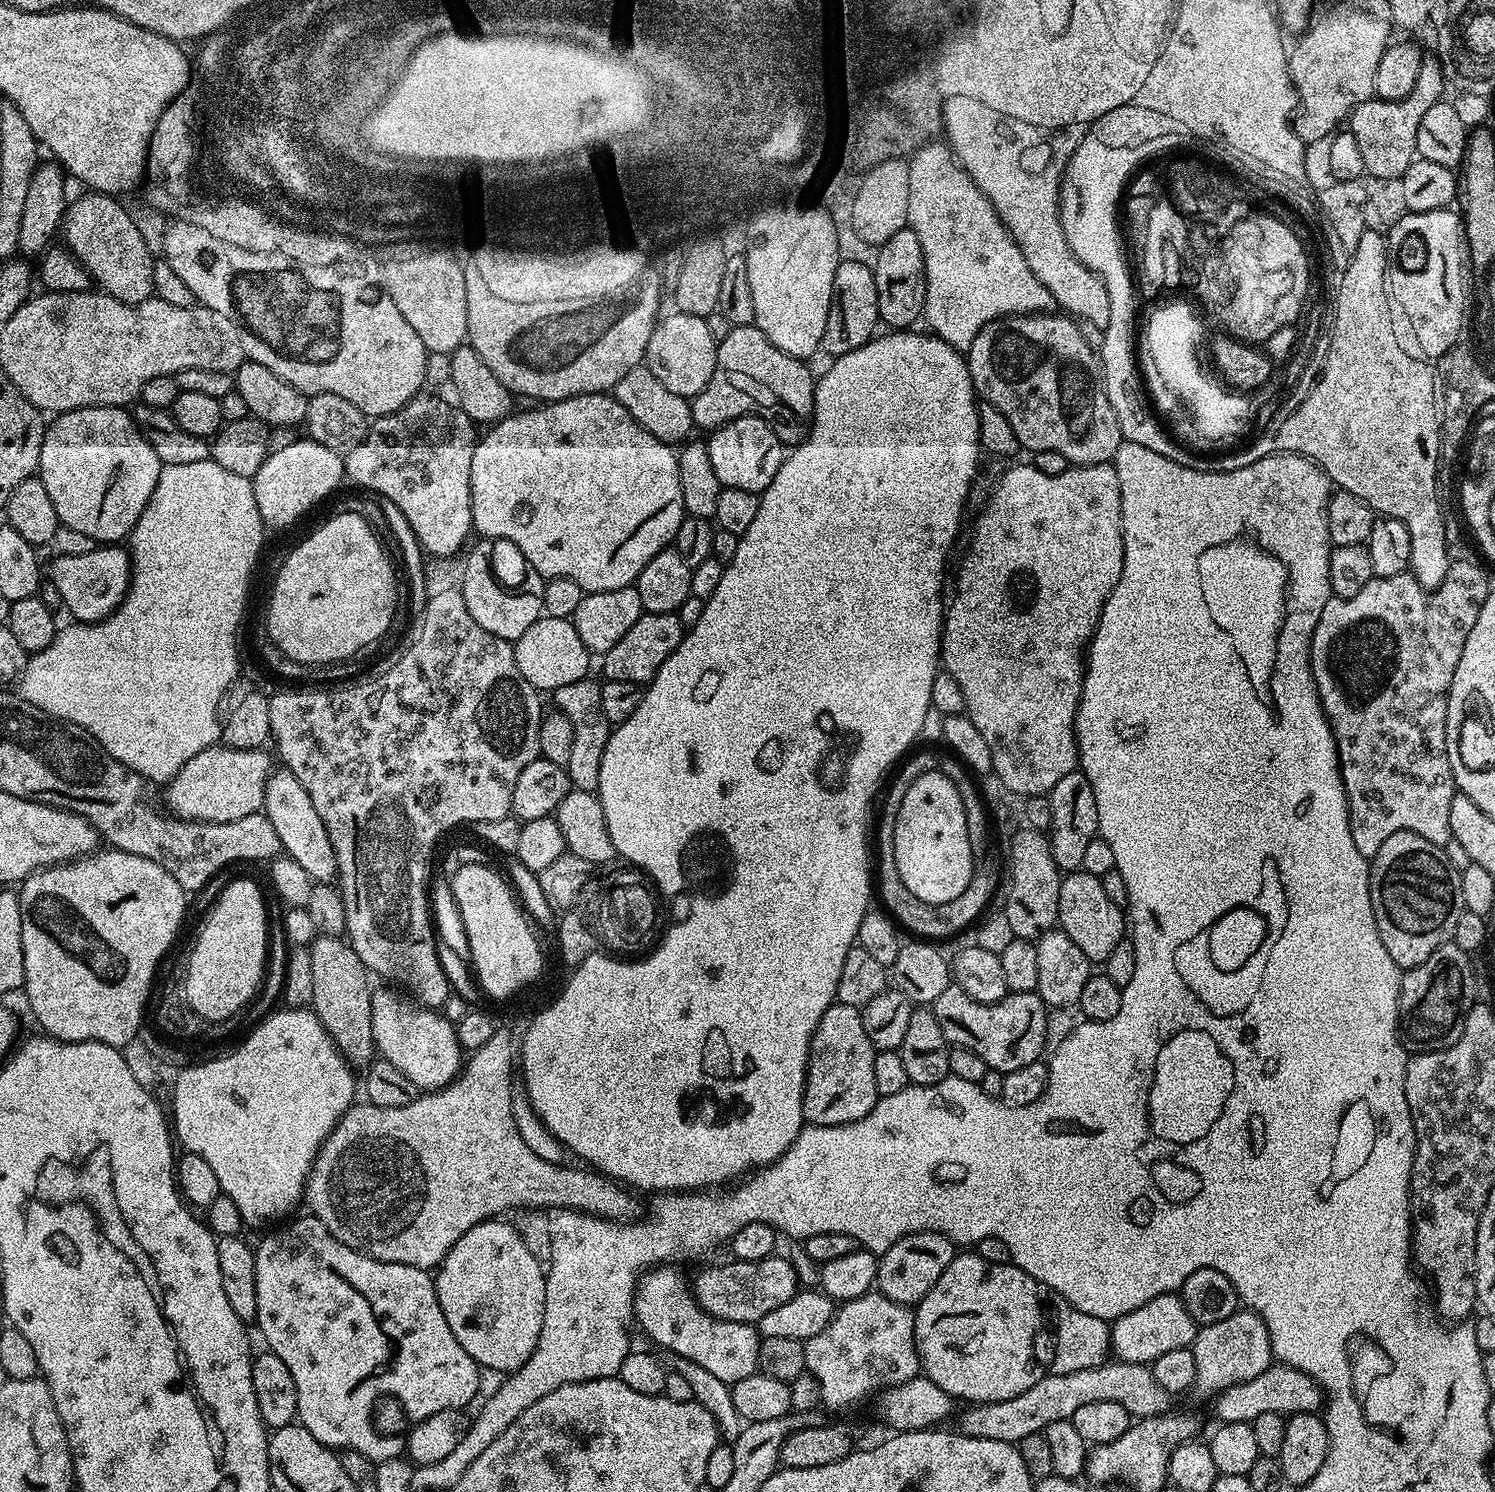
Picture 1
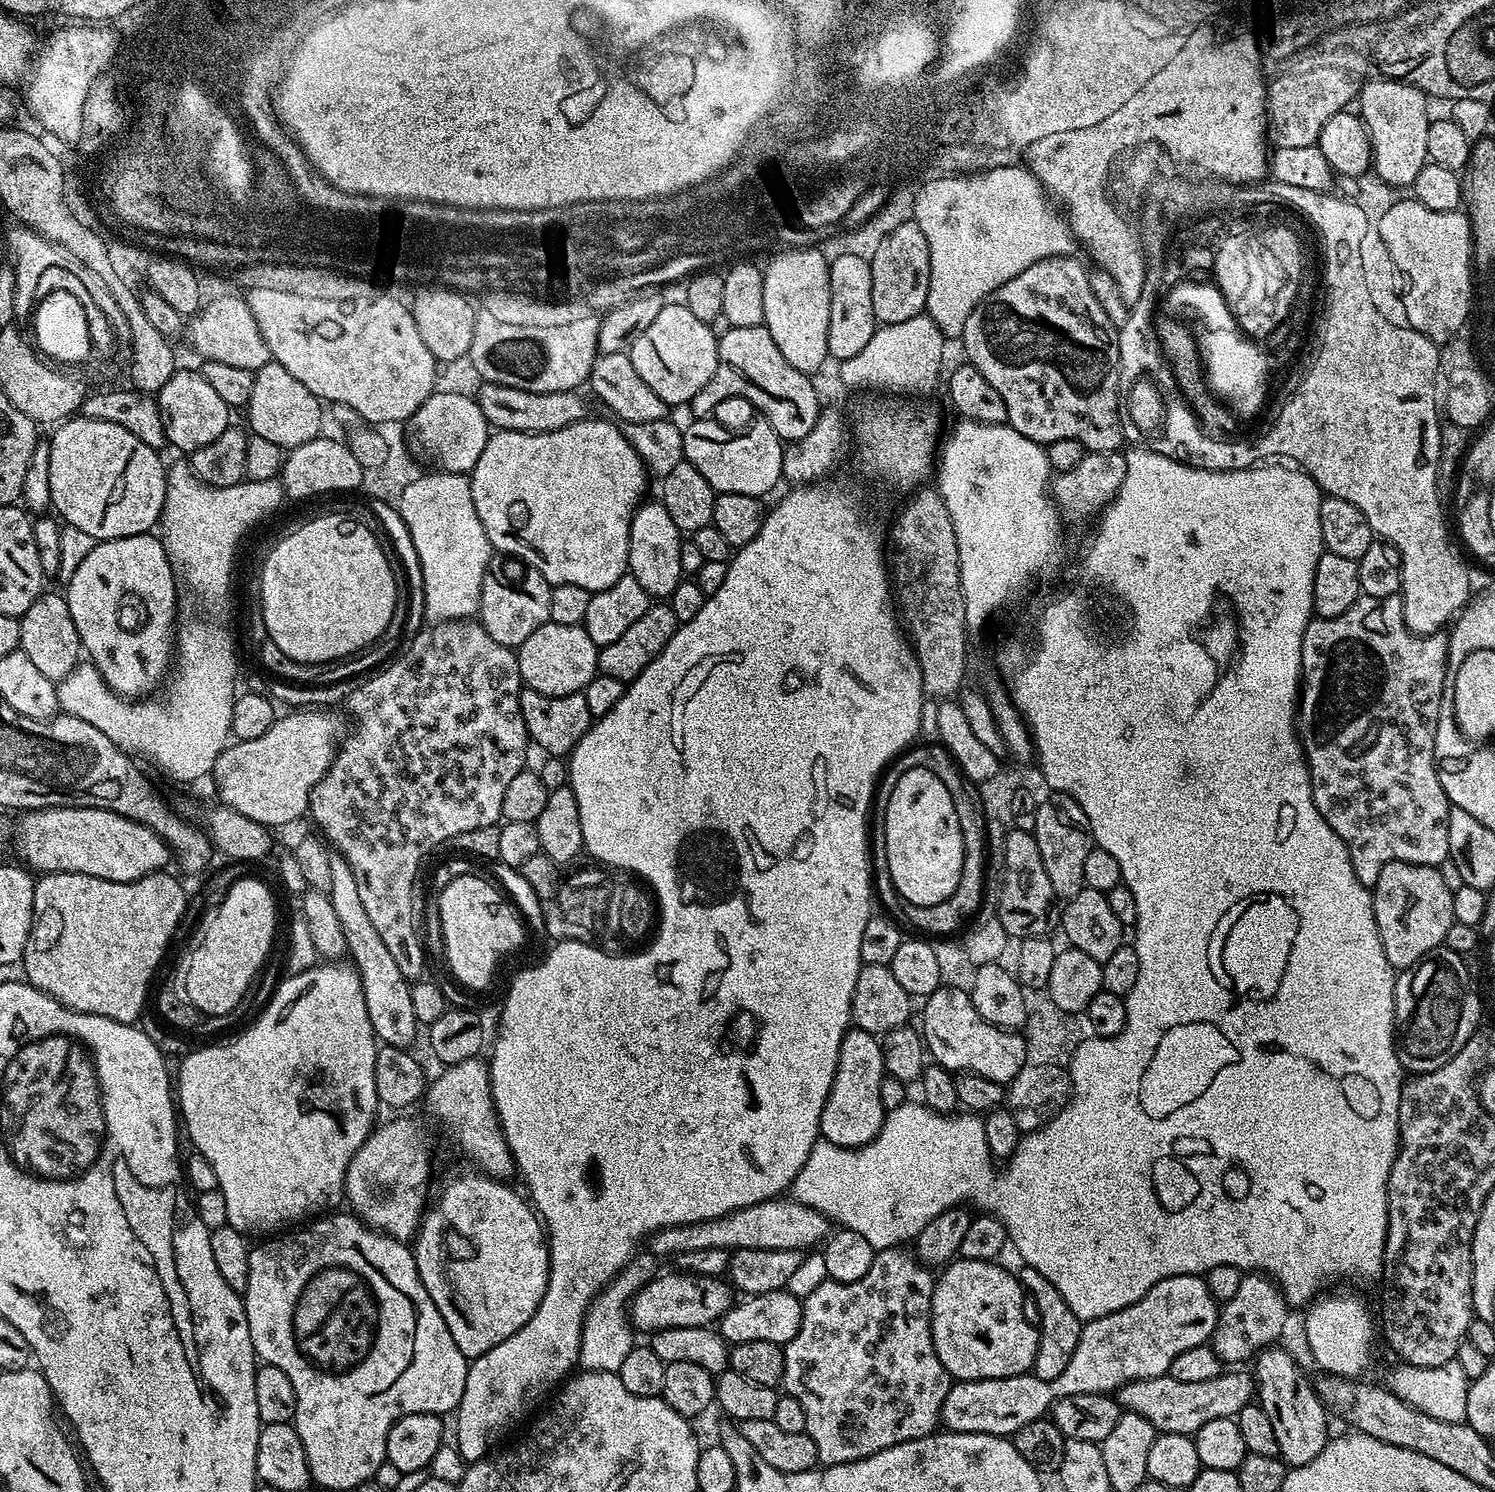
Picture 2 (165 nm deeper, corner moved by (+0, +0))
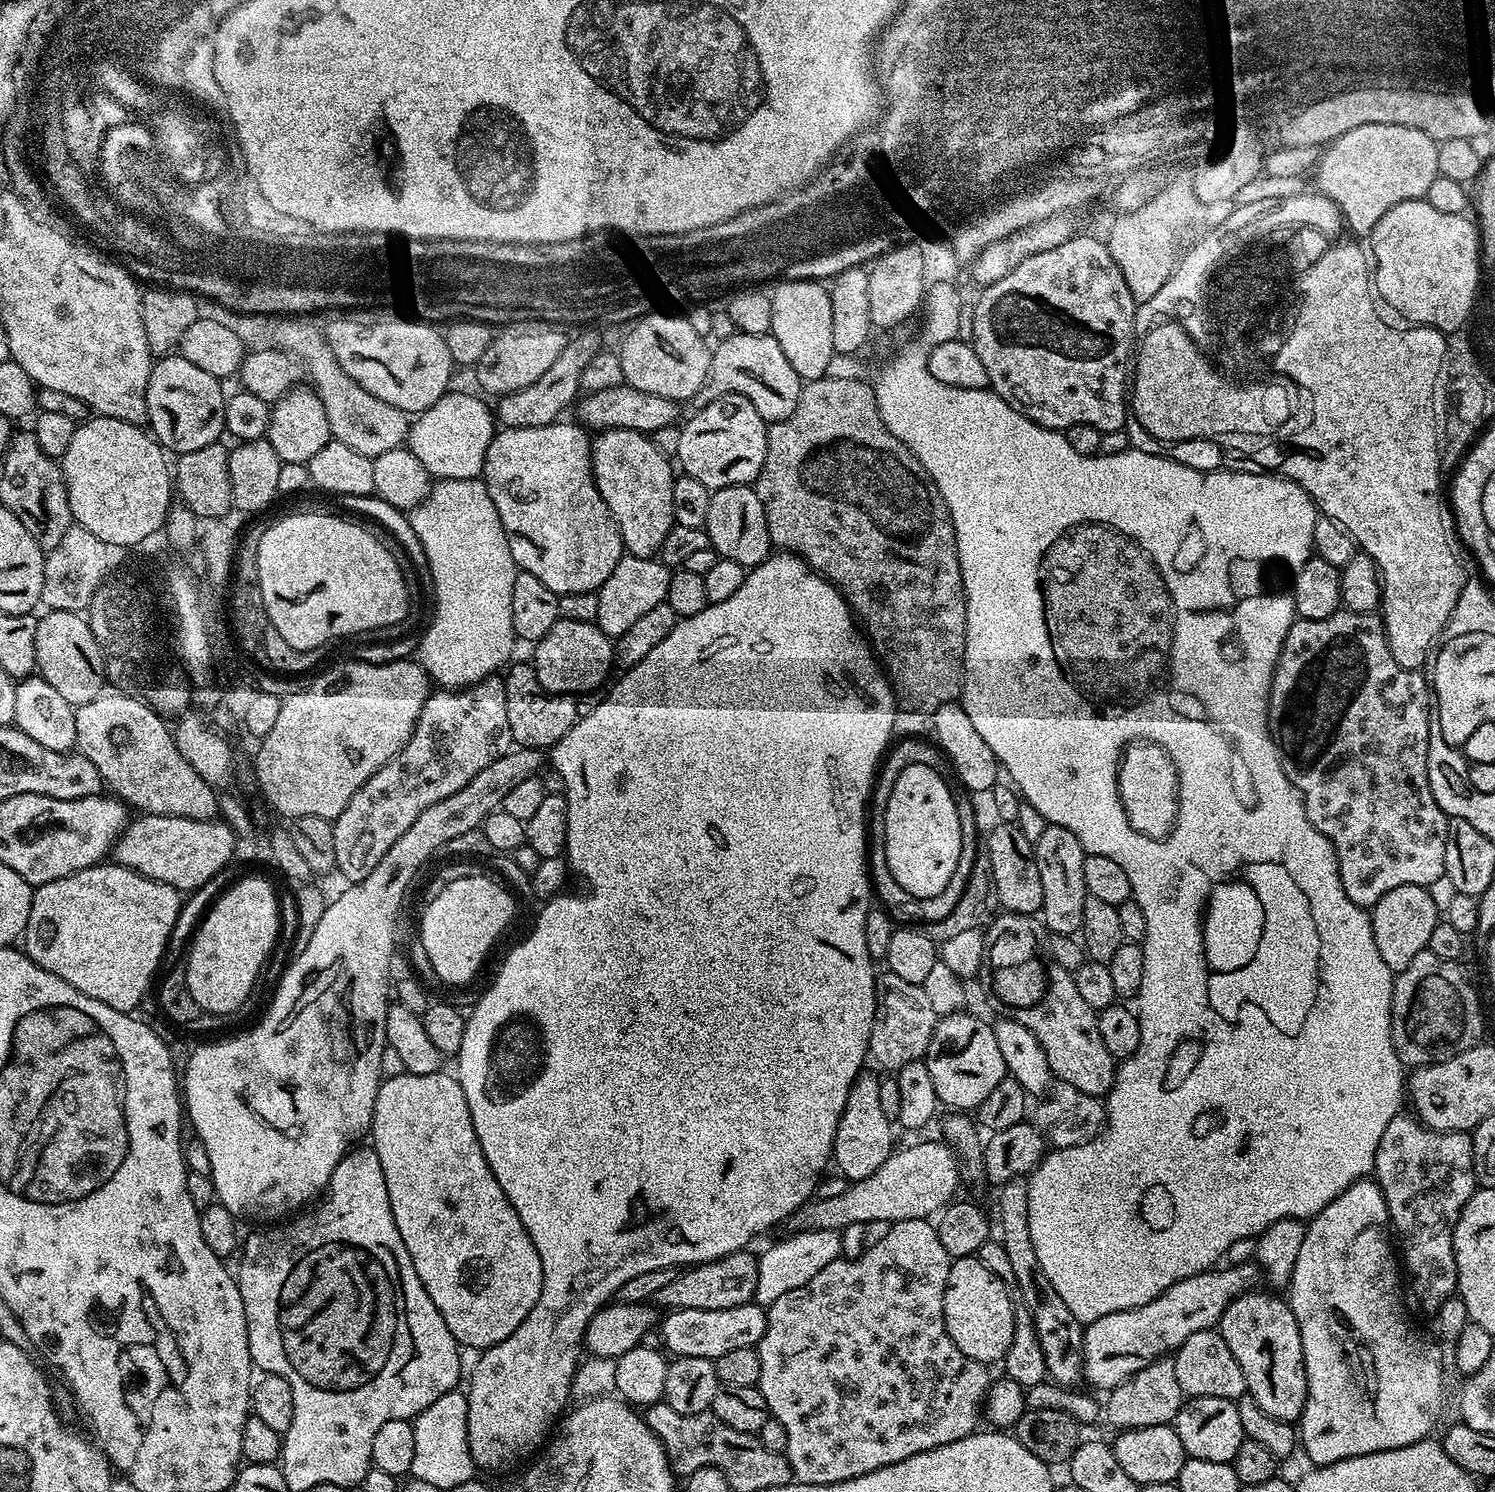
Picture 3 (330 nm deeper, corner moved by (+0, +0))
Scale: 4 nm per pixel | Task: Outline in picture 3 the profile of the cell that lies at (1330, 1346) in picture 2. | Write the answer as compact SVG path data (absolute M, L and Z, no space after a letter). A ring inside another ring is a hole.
M1375 1179L1356 1180L1345 1192L1338 1194L1338 1198L1330 1201L1318 1215L1307 1221L1302 1246L1298 1250L1298 1262L1294 1262L1290 1303L1294 1318L1300 1323L1304 1369L1308 1379L1308 1397L1298 1421L1298 1444L1302 1452L1304 1448L1305 1454L1308 1455L1309 1465L1333 1464L1362 1454L1374 1454L1382 1450L1394 1450L1417 1444L1431 1433L1428 1431L1435 1426L1436 1419L1440 1416L1440 1407L1444 1404L1444 1360L1440 1357L1441 1345L1435 1339L1427 1340L1418 1329L1412 1328L1412 1320L1408 1317L1403 1302L1400 1301L1400 1276L1402 1280L1398 1256L1394 1251L1394 1240L1390 1235L1386 1198Z

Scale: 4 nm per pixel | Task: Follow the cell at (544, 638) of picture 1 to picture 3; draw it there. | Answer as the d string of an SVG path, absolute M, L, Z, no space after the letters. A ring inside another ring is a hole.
M557 620L554 626L541 640L535 641L536 653L530 657L532 669L536 672L538 682L547 692L553 694L583 694L601 687L600 683L608 676L608 671L614 668L614 644L609 636L602 634L602 630L595 623L570 622Z

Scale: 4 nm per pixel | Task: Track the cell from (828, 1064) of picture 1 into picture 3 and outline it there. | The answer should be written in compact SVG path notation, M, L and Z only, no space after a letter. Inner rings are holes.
M861 1071L859 1078L854 1082L846 1098L846 1110L842 1110L842 1118L834 1134L832 1160L840 1167L839 1175L848 1182L870 1178L870 1174L874 1174L874 1170L878 1170L878 1166L882 1166L882 1162L886 1162L886 1158L890 1158L894 1151L894 1143L892 1144L894 1124L893 1121L886 1119L881 1109L879 1093L881 1077L868 1071Z

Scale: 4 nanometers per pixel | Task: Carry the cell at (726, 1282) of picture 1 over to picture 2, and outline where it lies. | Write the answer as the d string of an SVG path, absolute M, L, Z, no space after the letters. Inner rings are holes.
M669 1272L669 1276L657 1275L649 1280L632 1297L630 1319L637 1333L655 1334L667 1328L706 1328L719 1322L732 1308L734 1289L727 1279L696 1276L693 1272Z

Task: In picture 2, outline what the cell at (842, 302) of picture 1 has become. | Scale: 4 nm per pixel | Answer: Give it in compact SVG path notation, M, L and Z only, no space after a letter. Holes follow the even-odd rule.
M845 254L828 265L830 274L830 334L828 355L844 361L865 349L878 327L872 295L872 266L866 258Z

